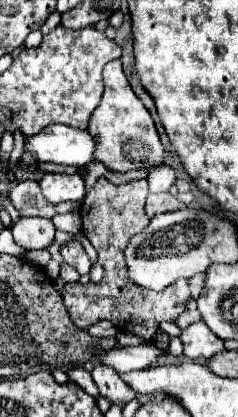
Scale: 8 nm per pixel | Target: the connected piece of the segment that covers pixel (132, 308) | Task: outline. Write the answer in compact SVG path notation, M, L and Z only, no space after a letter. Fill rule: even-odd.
M102 176L94 184L92 192L84 198L82 208L80 208L82 232L98 252L98 262L104 268L104 278L100 284L90 282L90 284L66 284L64 286L62 300L64 300L64 306L72 322L78 328L86 330L90 324L106 318L120 330L132 332L132 334L138 334L150 340L156 334L160 322L174 322L178 314L184 310L180 304L190 298L186 280L180 280L162 292L152 292L148 288L132 284L132 280L126 276L124 246L134 234L142 232L142 228L146 228L150 222L150 218L144 212L146 196L148 196L146 180L134 180L122 186L114 186Z

